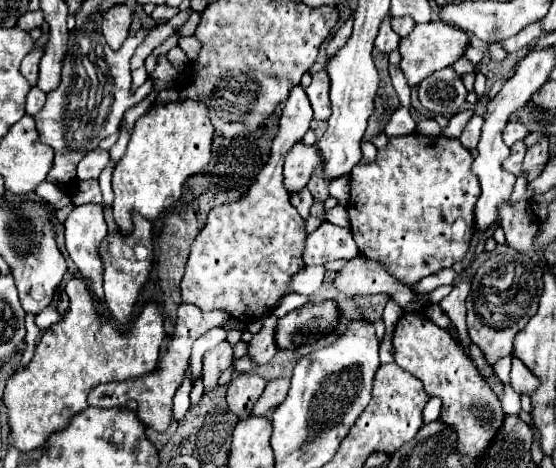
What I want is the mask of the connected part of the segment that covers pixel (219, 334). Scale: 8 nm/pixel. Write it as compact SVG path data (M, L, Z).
M218 326L210 329L194 342L190 356L193 384L195 384L202 371L204 353L224 341L226 334L227 331L222 326Z

